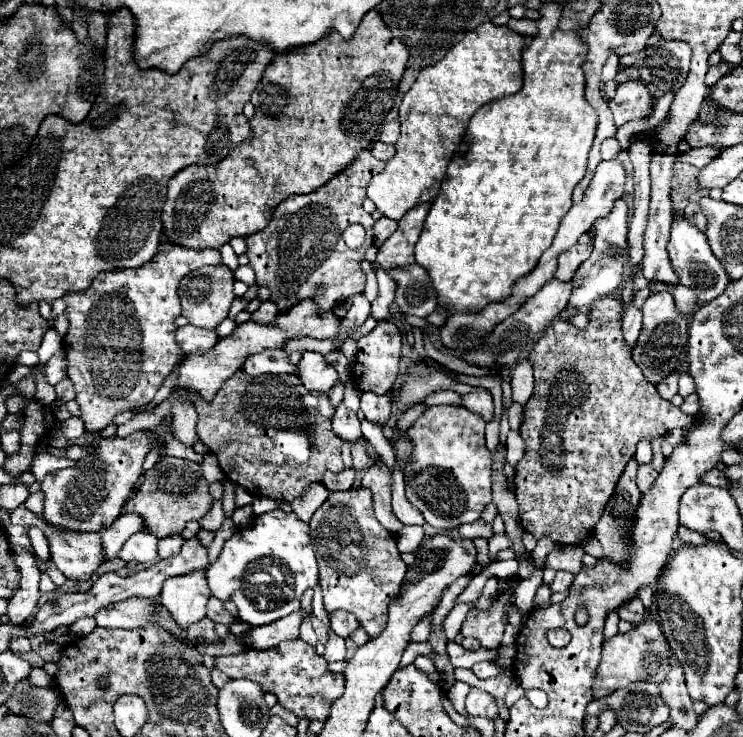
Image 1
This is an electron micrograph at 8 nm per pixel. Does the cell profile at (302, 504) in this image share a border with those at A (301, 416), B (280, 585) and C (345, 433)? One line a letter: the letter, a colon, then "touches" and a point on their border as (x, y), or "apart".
A: touches (305, 489)
B: touches (299, 517)
C: apart

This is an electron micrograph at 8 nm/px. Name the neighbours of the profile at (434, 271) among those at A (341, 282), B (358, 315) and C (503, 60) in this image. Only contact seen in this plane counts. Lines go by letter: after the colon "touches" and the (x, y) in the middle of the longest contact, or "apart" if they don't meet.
A: apart
B: apart
C: touches (470, 120)

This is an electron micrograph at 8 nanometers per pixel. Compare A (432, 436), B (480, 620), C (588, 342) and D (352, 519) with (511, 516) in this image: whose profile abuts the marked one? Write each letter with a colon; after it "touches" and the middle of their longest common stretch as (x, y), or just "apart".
A: touches (491, 478)
B: apart
C: touches (517, 511)
D: apart

